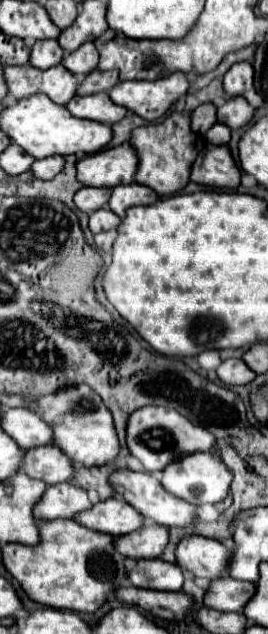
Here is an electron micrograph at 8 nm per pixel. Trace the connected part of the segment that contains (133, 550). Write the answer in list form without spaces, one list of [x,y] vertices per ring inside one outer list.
[[[149,525],[129,535],[121,535],[115,541],[119,553],[131,559],[157,559],[163,555],[169,543],[169,531],[161,525]]]

